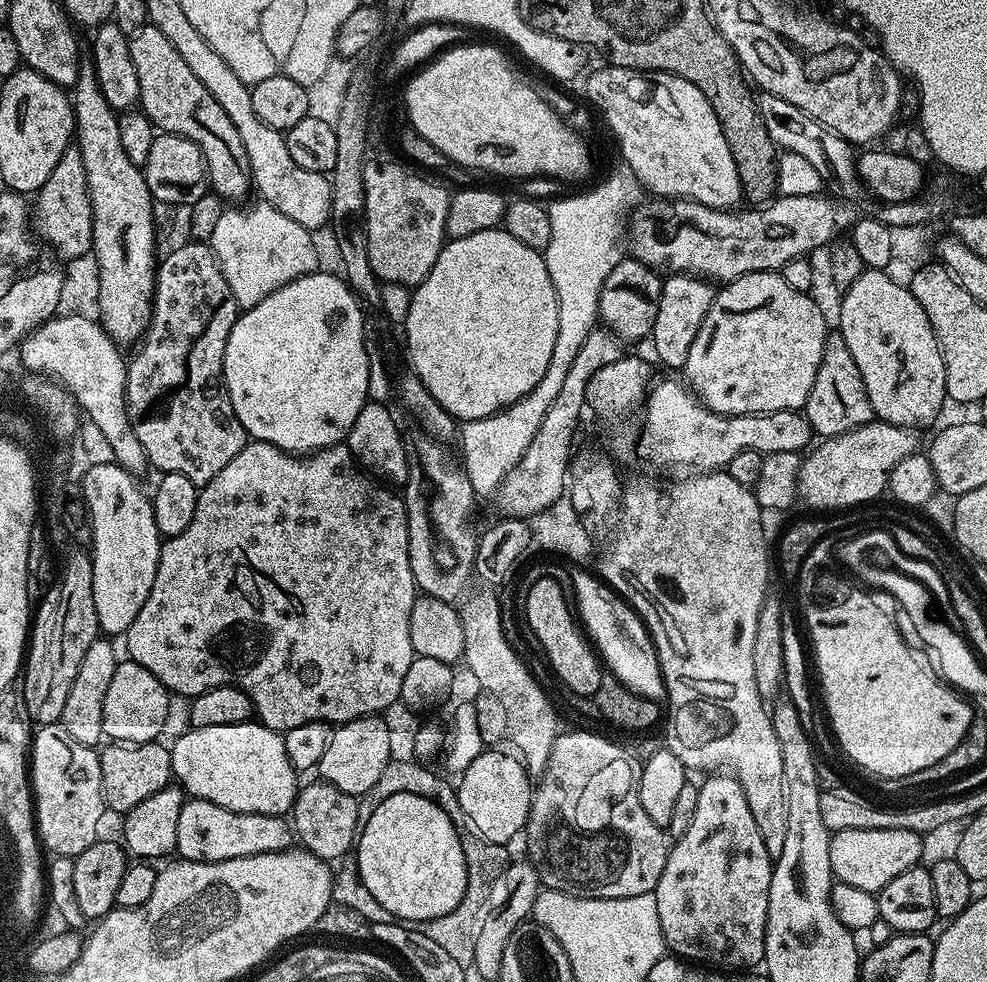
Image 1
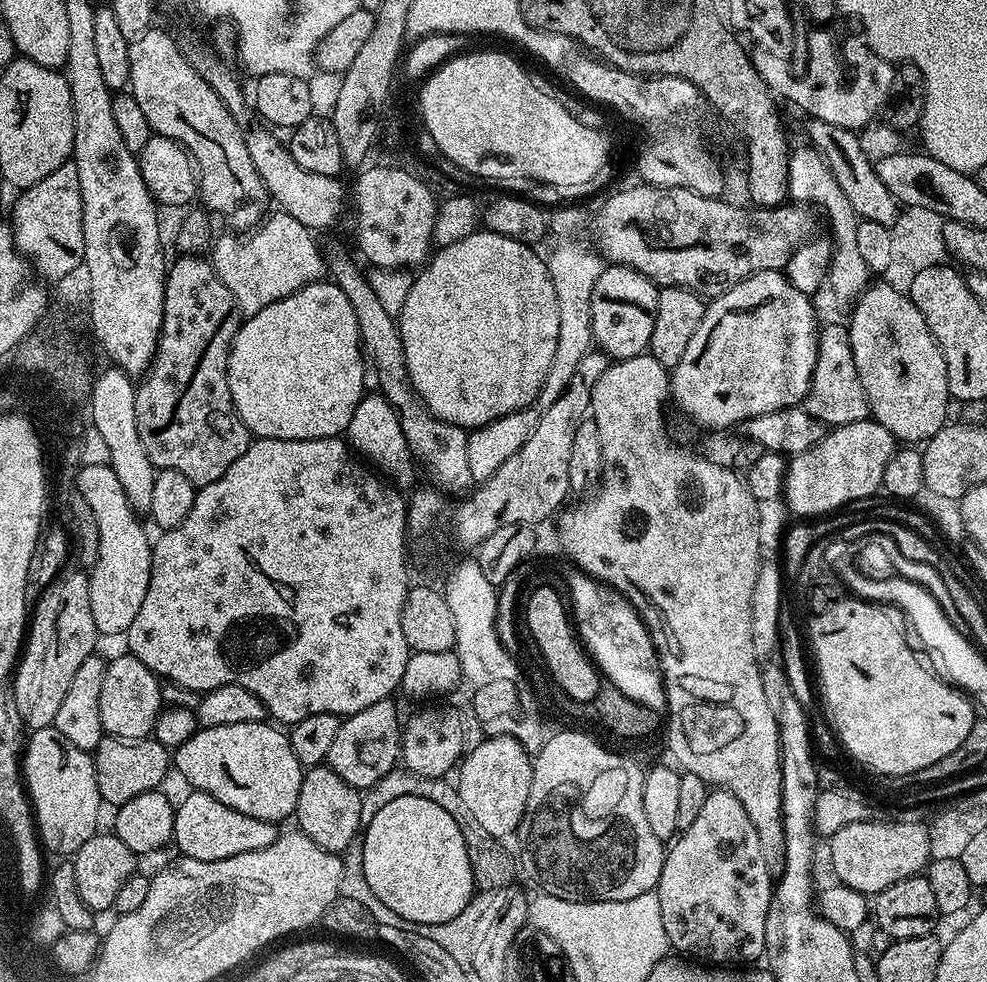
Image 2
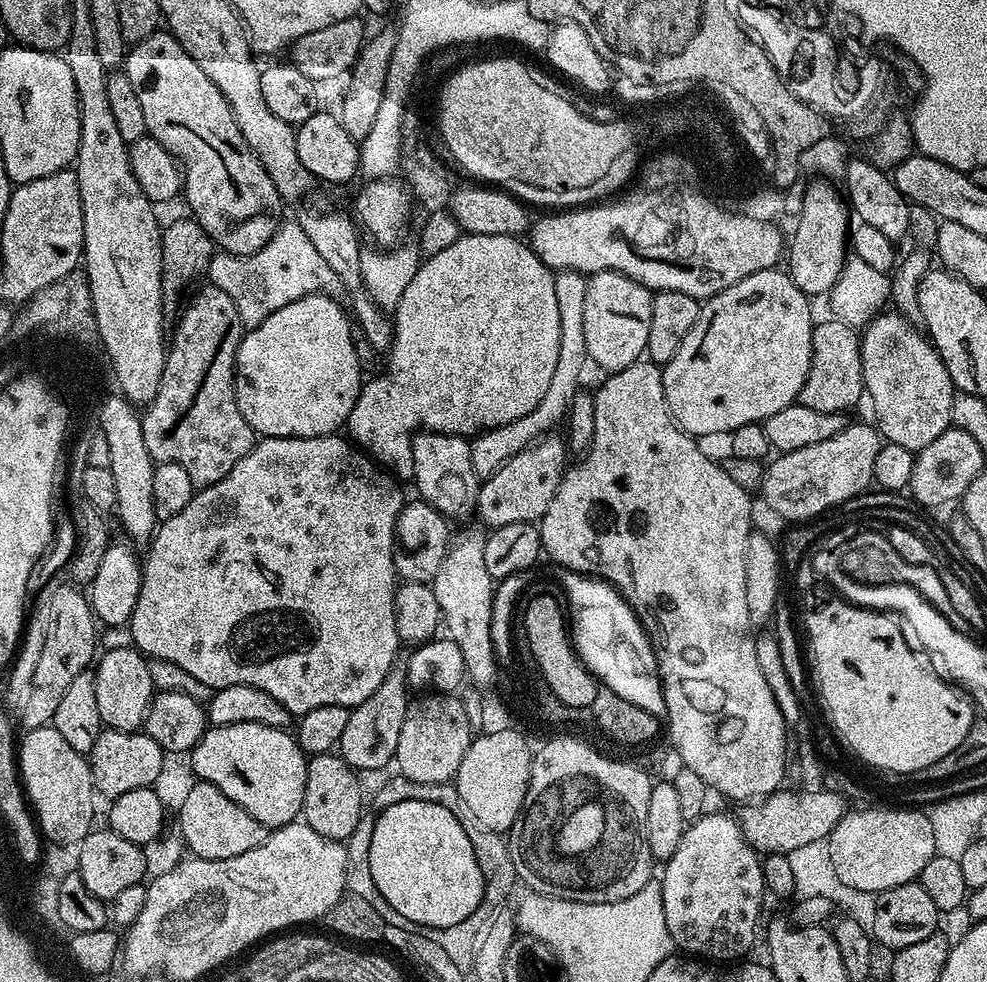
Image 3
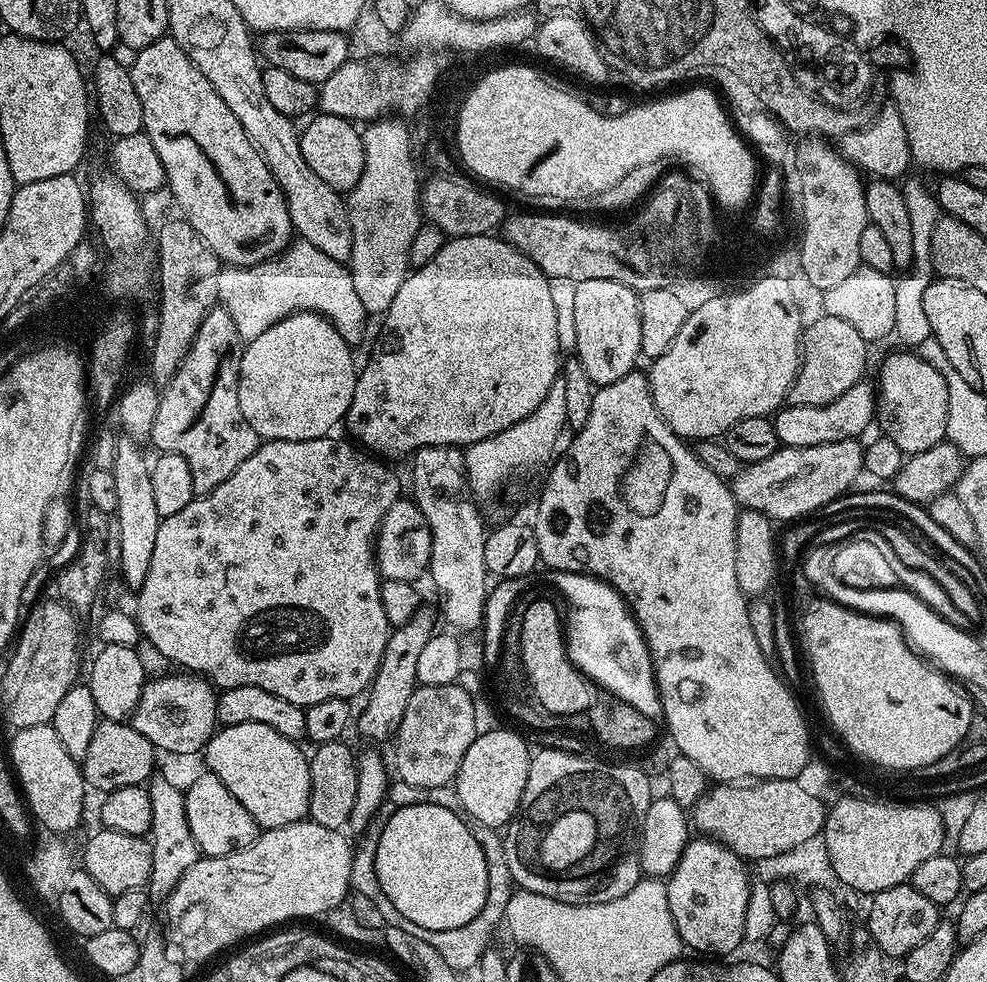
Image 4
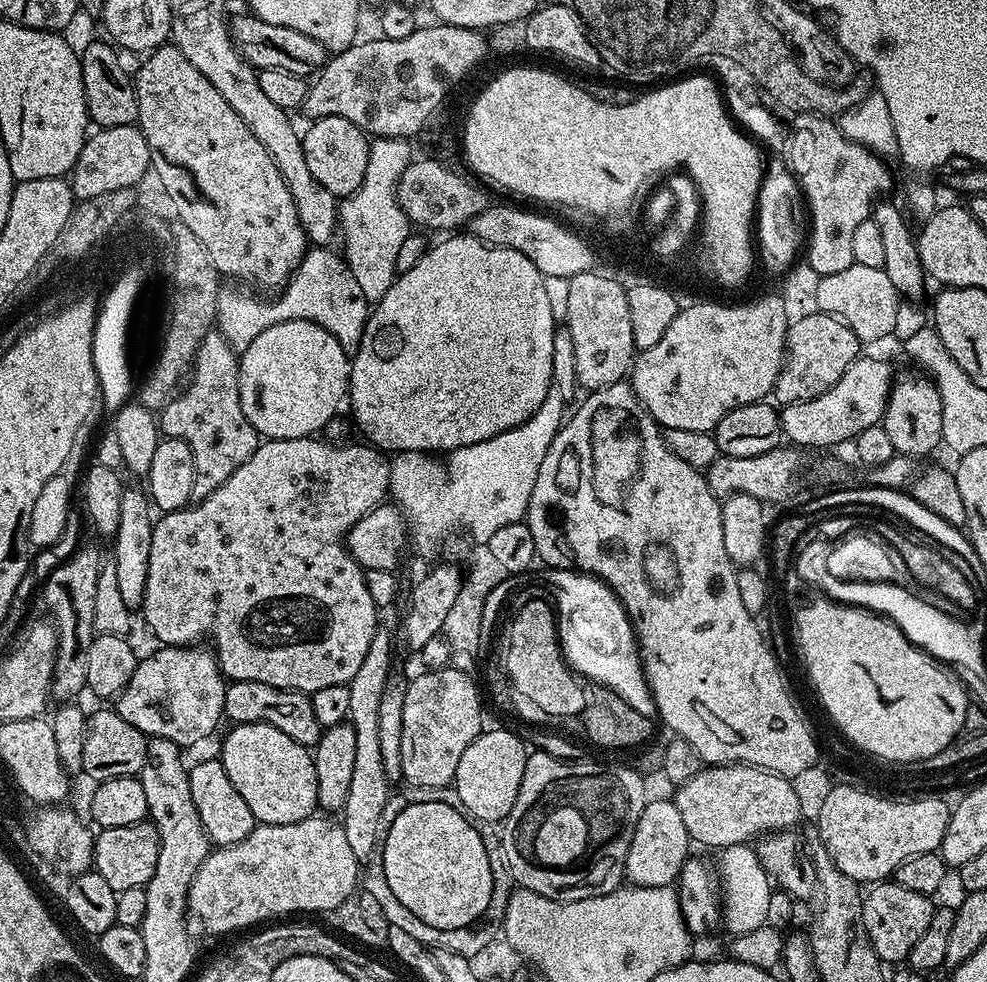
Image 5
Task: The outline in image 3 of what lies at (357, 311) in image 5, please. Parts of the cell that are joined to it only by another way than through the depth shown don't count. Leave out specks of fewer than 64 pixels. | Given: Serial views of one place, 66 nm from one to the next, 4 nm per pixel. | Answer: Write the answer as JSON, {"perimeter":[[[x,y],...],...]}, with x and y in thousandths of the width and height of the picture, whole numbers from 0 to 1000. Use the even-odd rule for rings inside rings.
{"perimeter":[[[302,226],[285,227],[280,237],[261,255],[252,261],[234,261],[232,257],[220,256],[211,268],[209,278],[214,292],[223,293],[233,299],[233,308],[241,312],[243,326],[248,332],[264,330],[278,316],[294,312],[307,301],[321,299],[340,299],[345,296],[344,284],[330,266],[322,260],[322,255],[310,242],[310,234]]]}

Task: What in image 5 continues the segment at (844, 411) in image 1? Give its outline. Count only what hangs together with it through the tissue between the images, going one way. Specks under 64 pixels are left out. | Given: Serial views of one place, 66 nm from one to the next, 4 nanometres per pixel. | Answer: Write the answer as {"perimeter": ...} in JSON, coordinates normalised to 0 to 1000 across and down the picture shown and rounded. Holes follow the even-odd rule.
{"perimeter":[[[829,317],[812,326],[803,326],[798,333],[798,353],[794,376],[784,396],[791,412],[807,411],[837,401],[857,381],[857,377],[872,362],[873,349],[865,336],[847,322]]]}

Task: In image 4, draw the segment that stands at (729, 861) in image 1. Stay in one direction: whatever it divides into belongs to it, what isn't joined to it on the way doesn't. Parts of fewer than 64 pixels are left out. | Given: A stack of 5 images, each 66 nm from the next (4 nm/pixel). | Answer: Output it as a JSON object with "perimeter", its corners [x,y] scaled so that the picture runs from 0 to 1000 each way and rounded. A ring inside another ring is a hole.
{"perimeter":[[[701,853],[693,863],[691,874],[680,892],[676,893],[678,925],[682,931],[683,943],[689,952],[694,966],[714,969],[717,976],[738,976],[742,968],[755,960],[754,940],[760,907],[755,877],[751,876],[739,864],[720,853]]]}

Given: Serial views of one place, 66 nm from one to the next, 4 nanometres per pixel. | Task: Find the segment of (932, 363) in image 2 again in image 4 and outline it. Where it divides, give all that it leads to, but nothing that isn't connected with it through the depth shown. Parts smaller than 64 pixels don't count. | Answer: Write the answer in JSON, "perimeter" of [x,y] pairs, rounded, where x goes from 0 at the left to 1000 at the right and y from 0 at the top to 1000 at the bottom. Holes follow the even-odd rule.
{"perimeter":[[[911,356],[904,358],[892,371],[892,395],[890,391],[890,436],[891,439],[916,460],[917,465],[934,462],[943,455],[950,454],[958,448],[959,434],[959,391],[954,383],[942,371],[936,368],[927,357]]]}

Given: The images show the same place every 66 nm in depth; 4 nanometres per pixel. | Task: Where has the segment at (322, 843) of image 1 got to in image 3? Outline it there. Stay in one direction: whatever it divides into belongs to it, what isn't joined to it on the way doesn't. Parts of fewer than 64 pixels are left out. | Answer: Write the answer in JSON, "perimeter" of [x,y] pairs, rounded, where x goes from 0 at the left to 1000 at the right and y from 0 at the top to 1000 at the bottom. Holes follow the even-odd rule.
{"perimeter":[[[335,766],[315,771],[311,780],[310,809],[306,813],[306,835],[326,849],[326,853],[334,853],[345,857],[353,854],[365,843],[365,834],[371,823],[371,807],[363,794],[364,789],[357,783],[343,767]]]}

